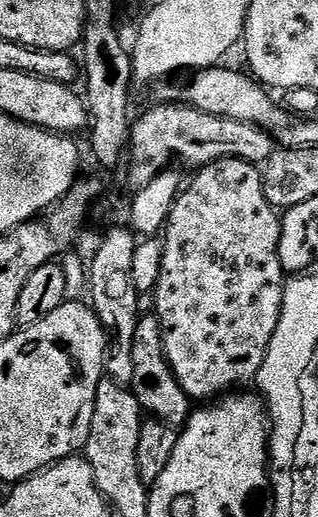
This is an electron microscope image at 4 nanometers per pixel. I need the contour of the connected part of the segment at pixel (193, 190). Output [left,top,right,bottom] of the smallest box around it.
[152,158,286,402]

